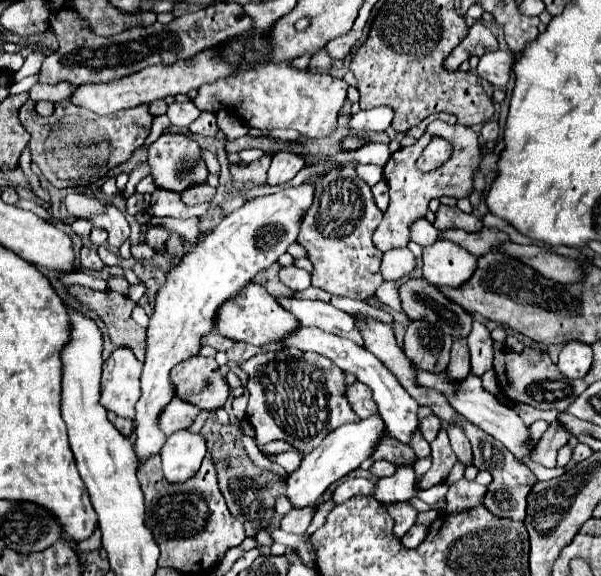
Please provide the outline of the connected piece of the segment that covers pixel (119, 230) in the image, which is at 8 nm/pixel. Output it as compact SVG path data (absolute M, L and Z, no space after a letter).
M70 192L66 194L62 204L66 206L68 214L82 220L90 220L94 226L104 228L108 232L108 244L114 248L118 248L130 236L130 228L124 214L116 206L108 206L96 196Z

